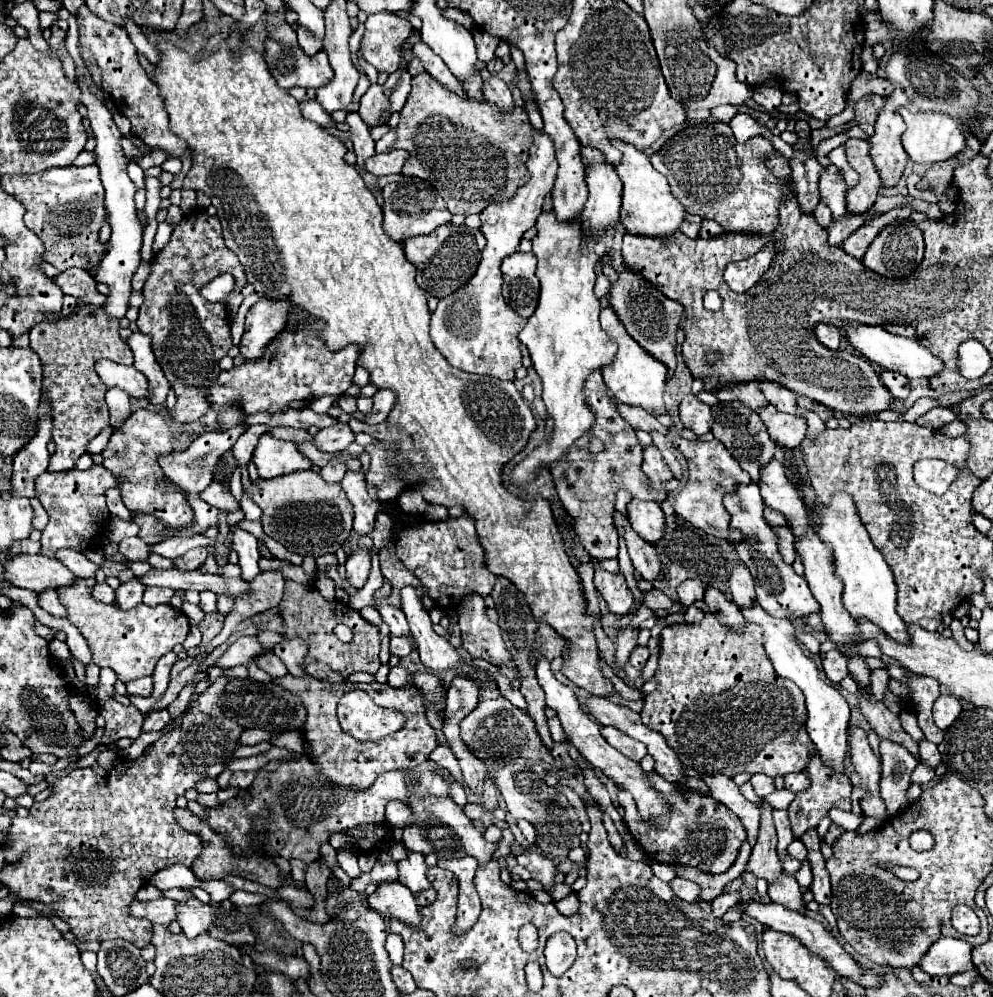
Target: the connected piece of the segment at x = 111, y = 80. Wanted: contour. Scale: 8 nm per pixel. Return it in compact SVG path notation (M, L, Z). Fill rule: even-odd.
M81 5L79 17L83 19L79 43L87 45L93 51L93 55L99 63L101 75L103 75L103 91L111 95L117 111L123 113L131 121L133 135L141 137L151 147L165 149L171 157L179 157L181 151L187 149L187 145L175 133L171 133L169 115L165 111L163 97L159 95L159 89L151 83L145 69L141 67L139 57L137 57L137 49L131 43L127 31L123 27L117 27L117 25L111 25L107 21L99 19L93 11L89 11L87 5Z

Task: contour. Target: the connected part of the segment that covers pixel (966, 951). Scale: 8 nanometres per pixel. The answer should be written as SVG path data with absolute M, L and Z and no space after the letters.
M945 937L929 947L929 951L919 961L919 967L929 975L955 975L973 967L971 945L963 939Z

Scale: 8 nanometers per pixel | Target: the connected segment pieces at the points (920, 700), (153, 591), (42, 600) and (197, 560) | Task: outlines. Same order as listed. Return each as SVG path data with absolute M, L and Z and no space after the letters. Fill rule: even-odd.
M889 667L887 671L893 679L905 683L911 687L911 695L909 695L909 707L911 711L917 715L919 719L919 727L923 729L925 739L929 739L931 743L941 743L943 739L943 731L933 723L931 719L931 707L939 697L939 683L935 679L929 677L905 677L901 667Z
M147 587L145 593L143 593L143 603L145 603L145 605L161 605L161 603L169 603L173 595L175 595L175 589Z
M51 587L39 593L39 607L45 609L45 611L49 611L55 617L65 617L65 607L61 607L61 603L57 599L57 593Z
M197 547L197 549L191 549L191 551L187 551L185 555L173 559L173 563L175 563L177 569L193 571L193 569L197 569L197 567L207 559L207 555L209 555L207 547Z

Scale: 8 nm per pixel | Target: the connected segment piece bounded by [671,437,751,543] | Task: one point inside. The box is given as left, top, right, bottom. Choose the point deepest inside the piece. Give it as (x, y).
(713, 473)

